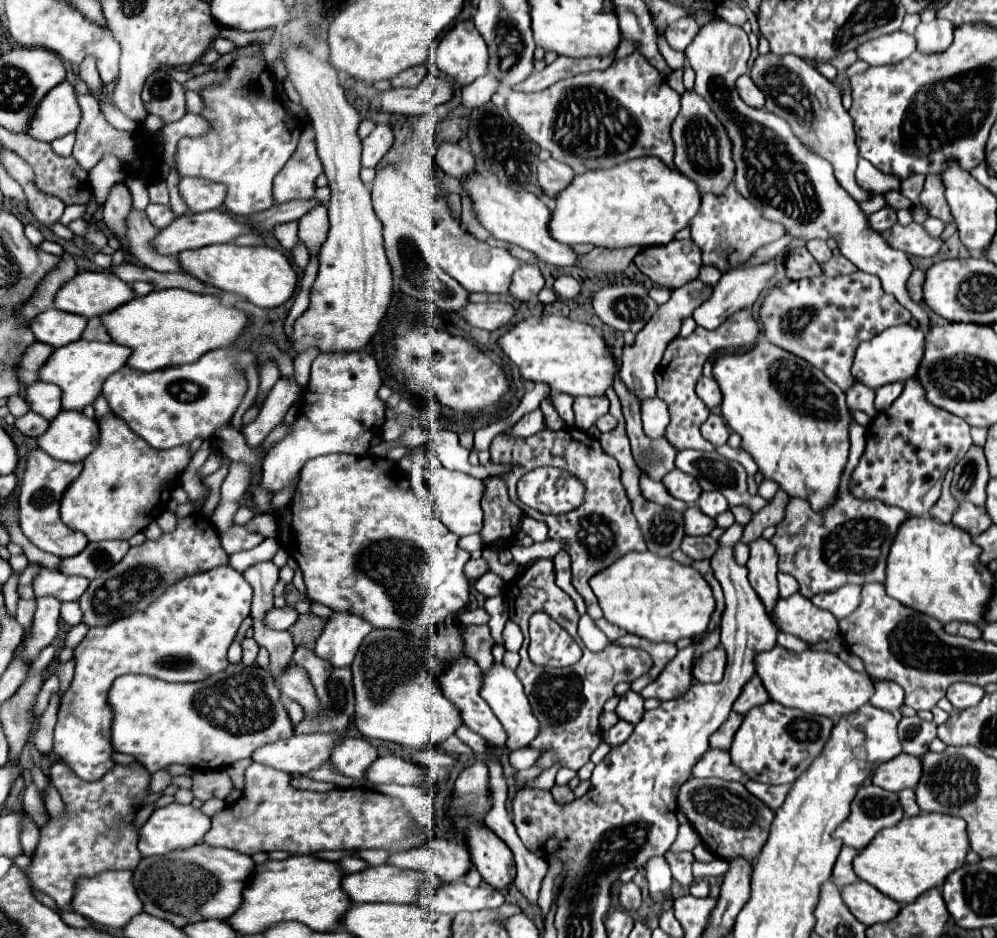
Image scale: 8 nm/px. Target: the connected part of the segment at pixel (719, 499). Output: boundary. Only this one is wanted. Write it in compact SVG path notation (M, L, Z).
M717 490L713 492L703 492L701 498L699 498L699 508L703 514L711 516L711 518L717 518L719 514L723 514L725 510L729 510L729 504L725 502L723 494L717 494Z

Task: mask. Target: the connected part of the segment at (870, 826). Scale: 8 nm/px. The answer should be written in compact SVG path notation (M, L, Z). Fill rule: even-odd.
M861 786L859 792L855 794L853 802L851 802L851 814L845 822L841 822L837 826L837 830L833 832L835 838L843 840L843 844L855 848L855 850L863 850L871 840L873 836L883 830L883 828L889 828L889 826L895 826L901 818L903 818L903 810L897 802L897 794L895 792L887 792L887 790L881 790L877 786Z

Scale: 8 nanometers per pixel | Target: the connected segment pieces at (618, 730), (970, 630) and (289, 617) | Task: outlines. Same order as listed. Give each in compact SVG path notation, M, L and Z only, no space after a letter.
M619 720L611 730L607 730L607 732L603 734L603 742L607 742L611 748L617 748L617 746L621 746L621 744L631 736L633 728L635 728L635 726L629 726L629 722L621 722L621 720Z
M965 622L945 624L945 632L953 634L953 636L963 636L963 638L969 638L969 640L981 638L981 626L973 626L973 624L965 624Z
M283 606L283 608L269 610L269 614L265 614L263 622L265 622L265 626L271 626L271 630L287 630L291 624L295 624L297 616L299 614L293 608Z

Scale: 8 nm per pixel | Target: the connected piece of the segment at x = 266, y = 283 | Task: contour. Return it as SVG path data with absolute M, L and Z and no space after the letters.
M213 244L201 250L185 250L179 256L185 272L211 284L223 292L243 296L261 308L275 308L285 304L297 286L297 272L281 250L269 246L235 246L235 244Z

